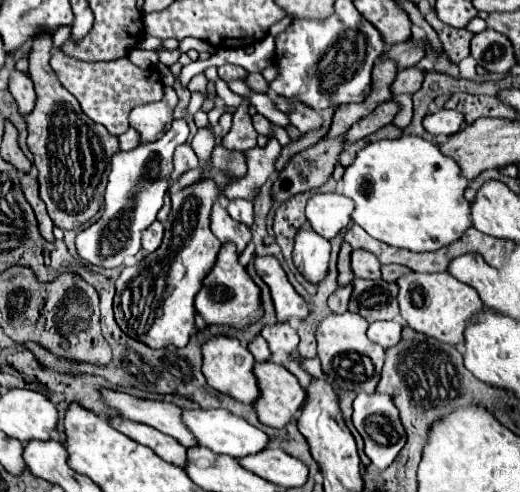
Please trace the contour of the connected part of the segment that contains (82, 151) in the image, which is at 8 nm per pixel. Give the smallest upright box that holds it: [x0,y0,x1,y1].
[26,32,120,230]

